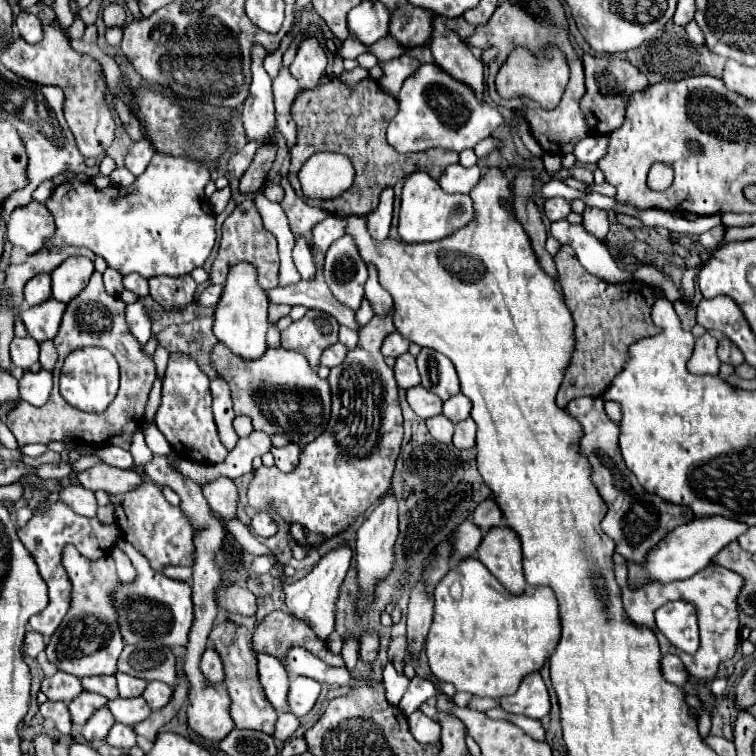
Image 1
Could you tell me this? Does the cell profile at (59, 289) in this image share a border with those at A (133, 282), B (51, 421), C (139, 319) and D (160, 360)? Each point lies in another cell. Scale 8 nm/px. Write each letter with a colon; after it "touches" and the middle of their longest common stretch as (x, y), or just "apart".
A: apart
B: touches (83, 289)
C: apart
D: apart

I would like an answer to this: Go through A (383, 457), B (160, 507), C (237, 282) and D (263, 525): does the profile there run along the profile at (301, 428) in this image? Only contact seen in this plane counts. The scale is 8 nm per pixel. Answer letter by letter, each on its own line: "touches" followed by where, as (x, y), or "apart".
A: touches (328, 418)
B: apart
C: touches (239, 356)
D: apart

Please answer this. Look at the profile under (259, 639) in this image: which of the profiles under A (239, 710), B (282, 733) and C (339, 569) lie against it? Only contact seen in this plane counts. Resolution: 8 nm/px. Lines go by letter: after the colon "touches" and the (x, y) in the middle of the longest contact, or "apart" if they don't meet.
A: touches (252, 644)
B: apart
C: touches (307, 626)

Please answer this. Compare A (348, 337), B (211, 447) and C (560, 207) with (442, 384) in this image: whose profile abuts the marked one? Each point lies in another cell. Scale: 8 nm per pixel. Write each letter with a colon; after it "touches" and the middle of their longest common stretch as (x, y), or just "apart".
A: apart
B: apart
C: apart

